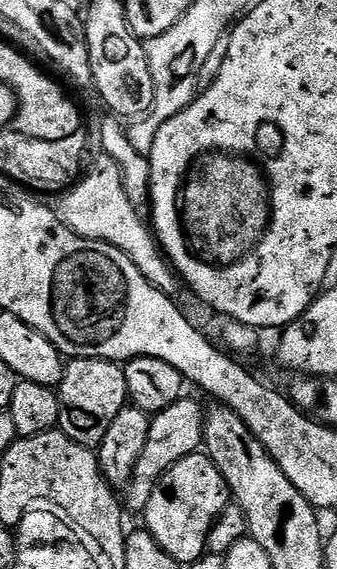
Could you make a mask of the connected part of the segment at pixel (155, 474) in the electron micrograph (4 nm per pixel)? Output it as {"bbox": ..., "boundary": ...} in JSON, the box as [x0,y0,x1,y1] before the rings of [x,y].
{"bbox":[122,398,205,514],"boundary":[[[181,398],[166,406],[166,410],[155,413],[150,419],[150,430],[146,434],[146,446],[142,446],[142,455],[138,457],[138,466],[134,466],[134,474],[122,496],[122,504],[129,513],[143,514],[150,502],[150,494],[154,494],[156,485],[166,473],[182,458],[191,456],[204,443],[204,417],[205,405],[200,405],[196,400]]]}

